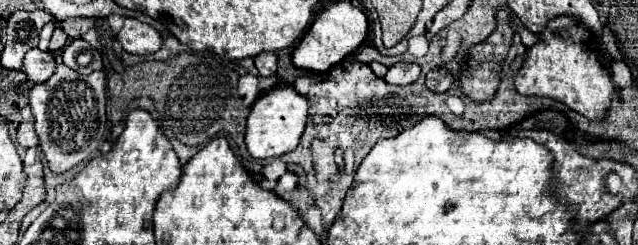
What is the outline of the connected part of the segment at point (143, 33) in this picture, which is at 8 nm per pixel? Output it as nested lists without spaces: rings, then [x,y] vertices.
[[[125,18],[123,28],[117,32],[117,40],[127,52],[139,54],[139,56],[153,54],[163,44],[161,34],[153,26],[143,24],[135,18]]]

